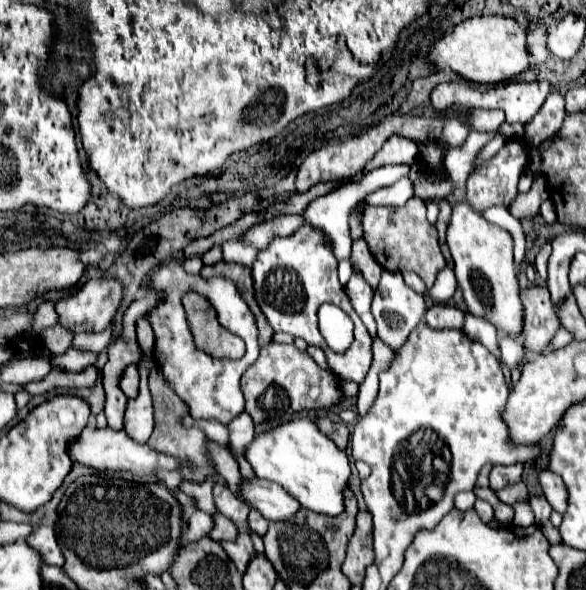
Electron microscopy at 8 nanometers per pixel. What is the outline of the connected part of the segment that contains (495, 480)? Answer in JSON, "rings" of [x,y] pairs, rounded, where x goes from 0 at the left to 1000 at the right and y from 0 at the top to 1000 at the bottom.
{"rings":[[[845,788],[838,795],[838,805],[834,805],[834,825],[841,832],[852,832],[855,825],[865,825],[865,822],[875,822],[875,819],[886,819],[889,812],[889,802],[892,802],[892,788],[869,788],[869,792],[858,792],[858,788]]]}

